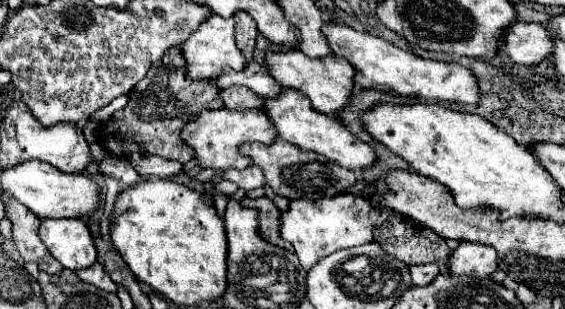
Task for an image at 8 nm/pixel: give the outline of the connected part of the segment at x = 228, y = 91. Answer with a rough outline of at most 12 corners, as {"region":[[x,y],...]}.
{"region":[[229,86],[221,92],[225,108],[259,108],[263,96],[247,86]]}

